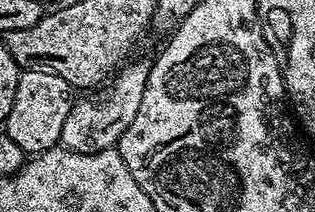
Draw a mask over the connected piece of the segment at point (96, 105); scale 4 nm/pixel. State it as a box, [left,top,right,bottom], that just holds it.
[61,60,150,153]

